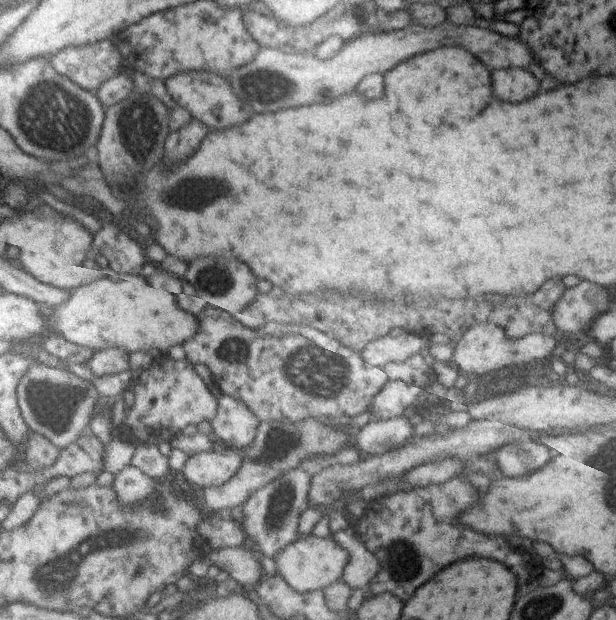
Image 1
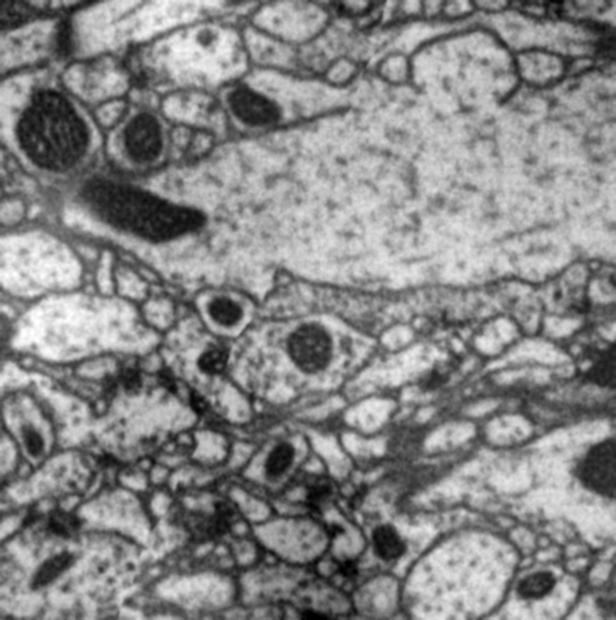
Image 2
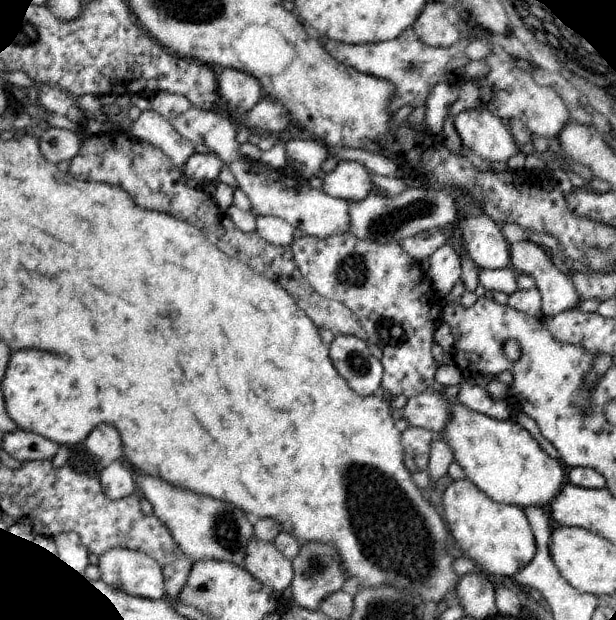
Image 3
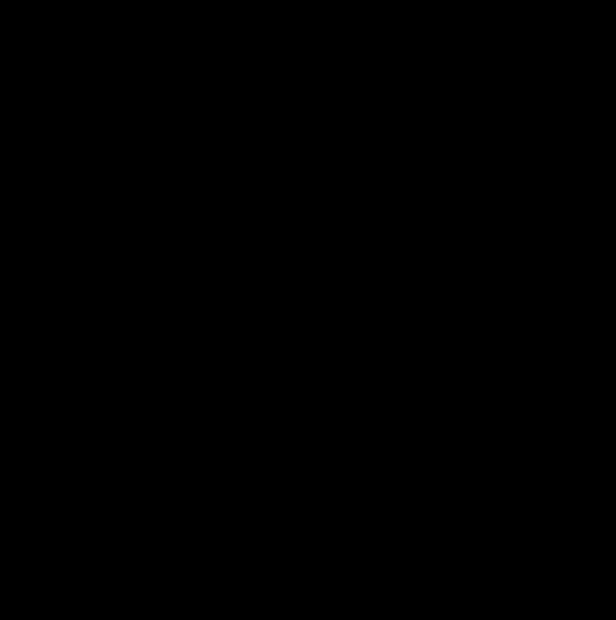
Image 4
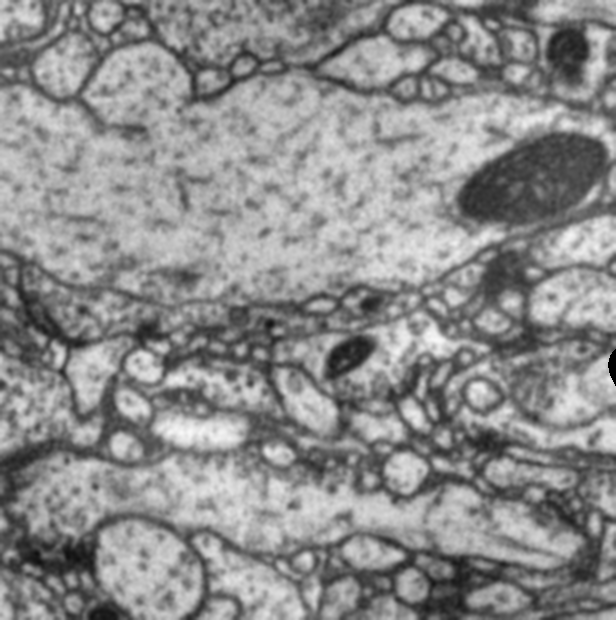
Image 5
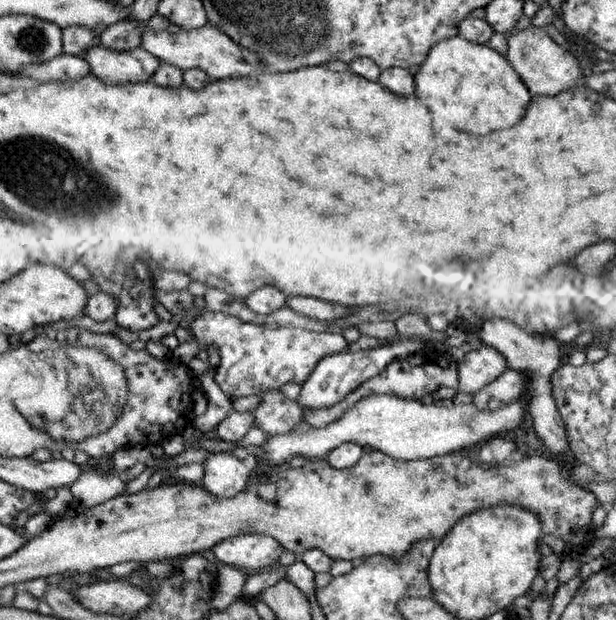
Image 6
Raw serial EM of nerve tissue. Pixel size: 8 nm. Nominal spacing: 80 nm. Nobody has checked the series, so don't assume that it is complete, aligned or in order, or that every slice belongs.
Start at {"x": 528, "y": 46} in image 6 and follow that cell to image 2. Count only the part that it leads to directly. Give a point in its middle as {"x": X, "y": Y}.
{"x": 537, "y": 68}

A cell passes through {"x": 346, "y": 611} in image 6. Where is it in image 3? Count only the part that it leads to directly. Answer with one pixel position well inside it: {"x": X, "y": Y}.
{"x": 413, "y": 67}

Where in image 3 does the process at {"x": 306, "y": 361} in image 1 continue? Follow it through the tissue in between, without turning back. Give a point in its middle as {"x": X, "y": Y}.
{"x": 390, "y": 291}

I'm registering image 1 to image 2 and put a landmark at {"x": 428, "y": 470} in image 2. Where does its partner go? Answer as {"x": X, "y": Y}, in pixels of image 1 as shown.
{"x": 434, "y": 493}

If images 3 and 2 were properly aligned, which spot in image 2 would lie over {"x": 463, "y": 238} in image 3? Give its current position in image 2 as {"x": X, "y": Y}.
{"x": 234, "y": 443}

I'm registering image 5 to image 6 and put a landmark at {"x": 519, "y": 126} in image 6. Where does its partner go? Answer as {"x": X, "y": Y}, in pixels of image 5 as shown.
{"x": 84, "y": 127}

